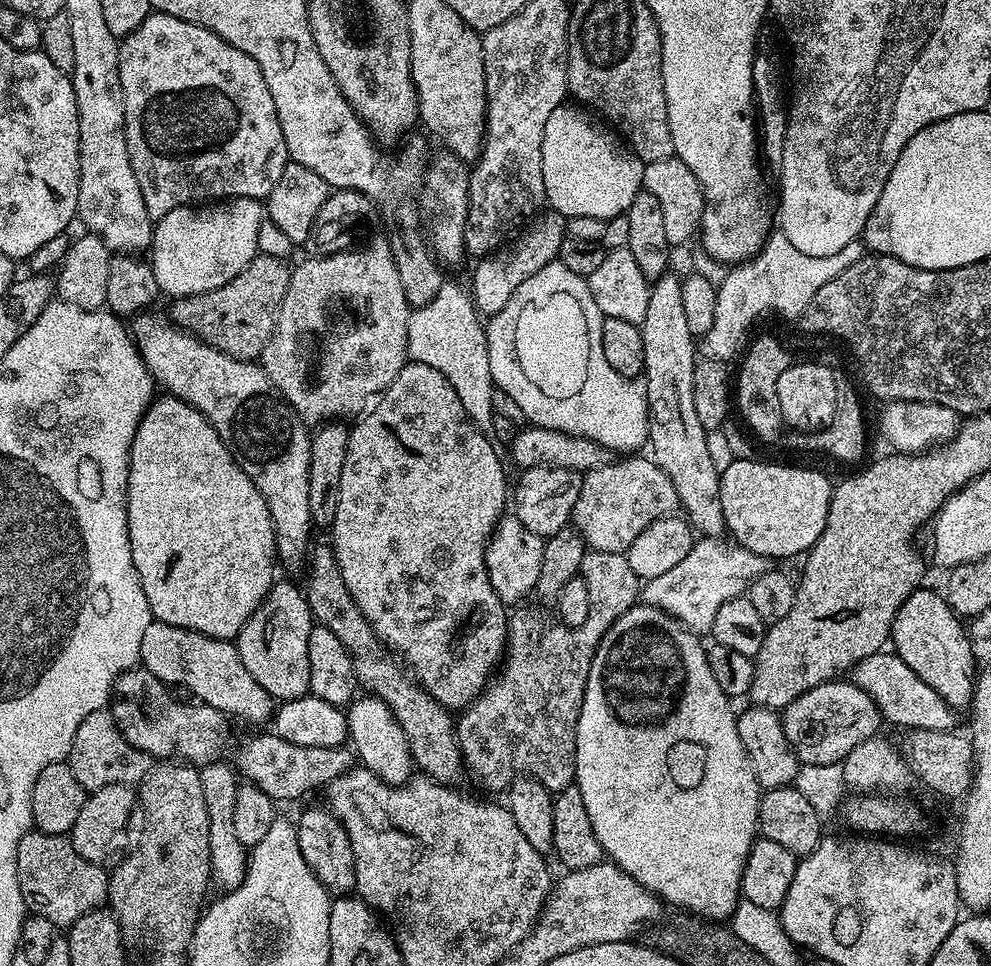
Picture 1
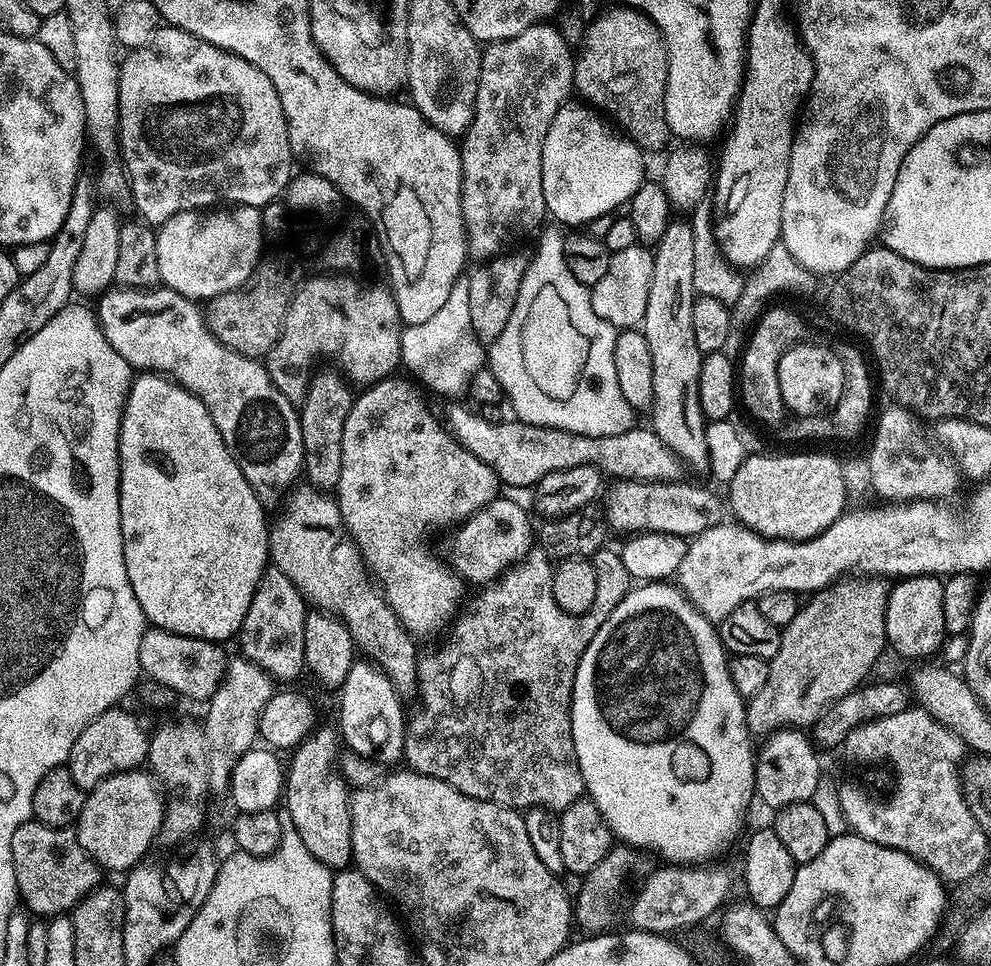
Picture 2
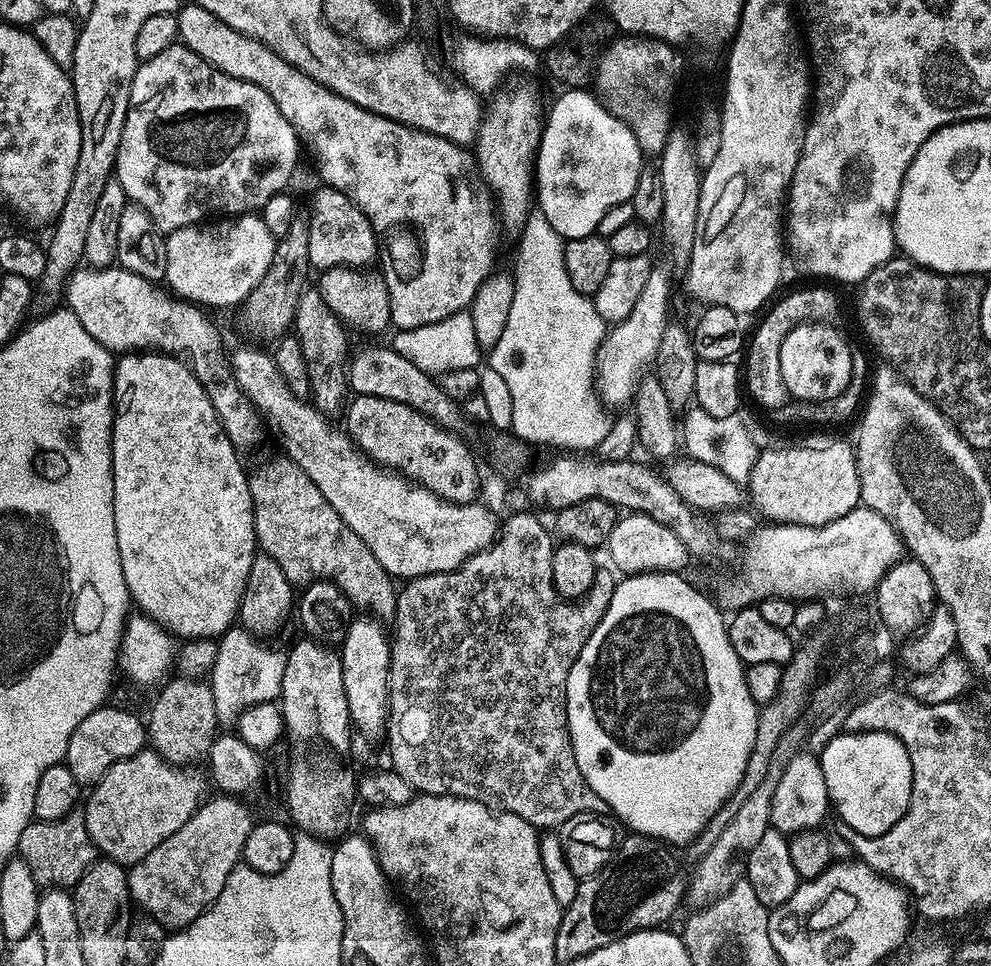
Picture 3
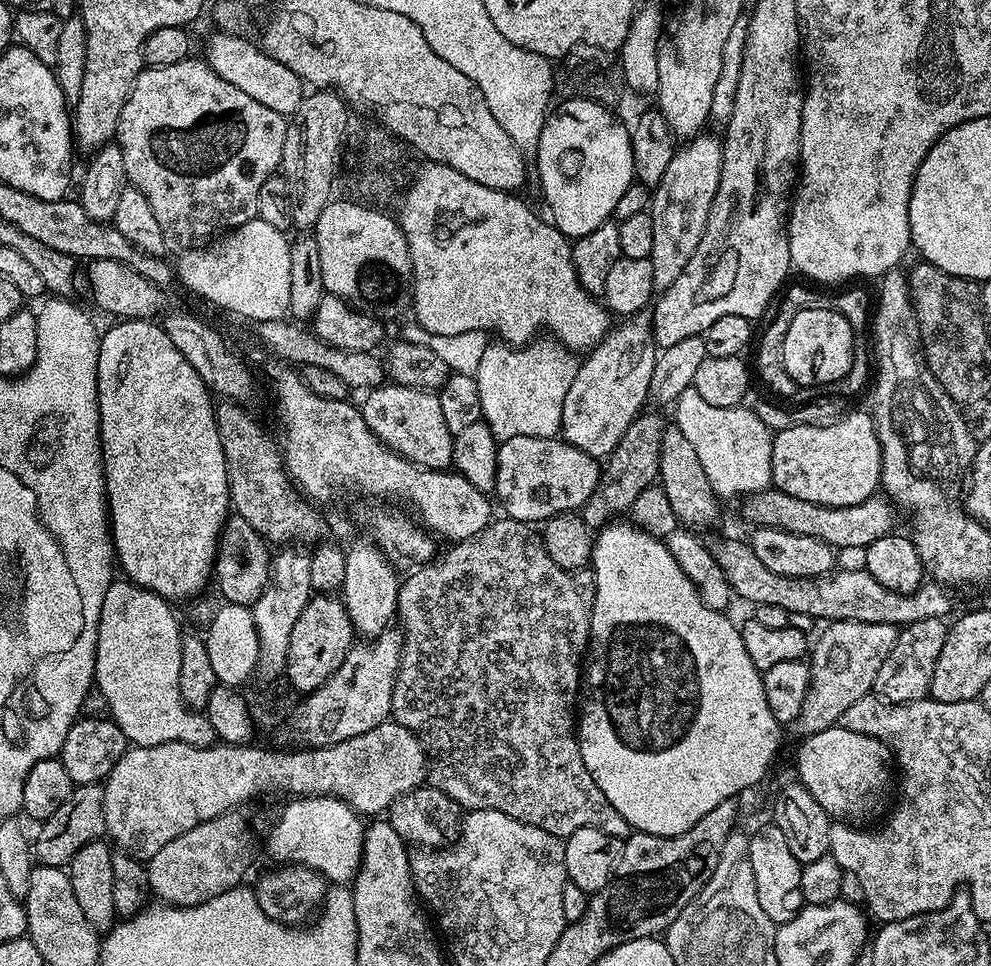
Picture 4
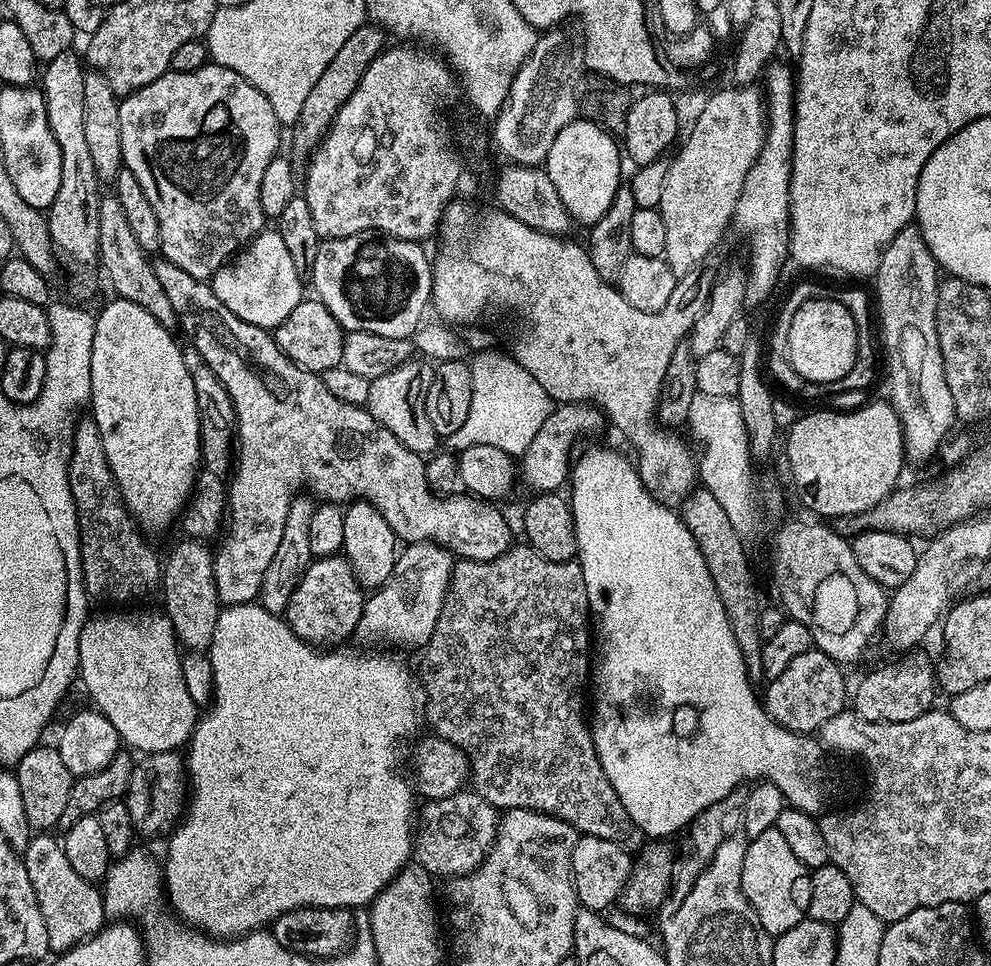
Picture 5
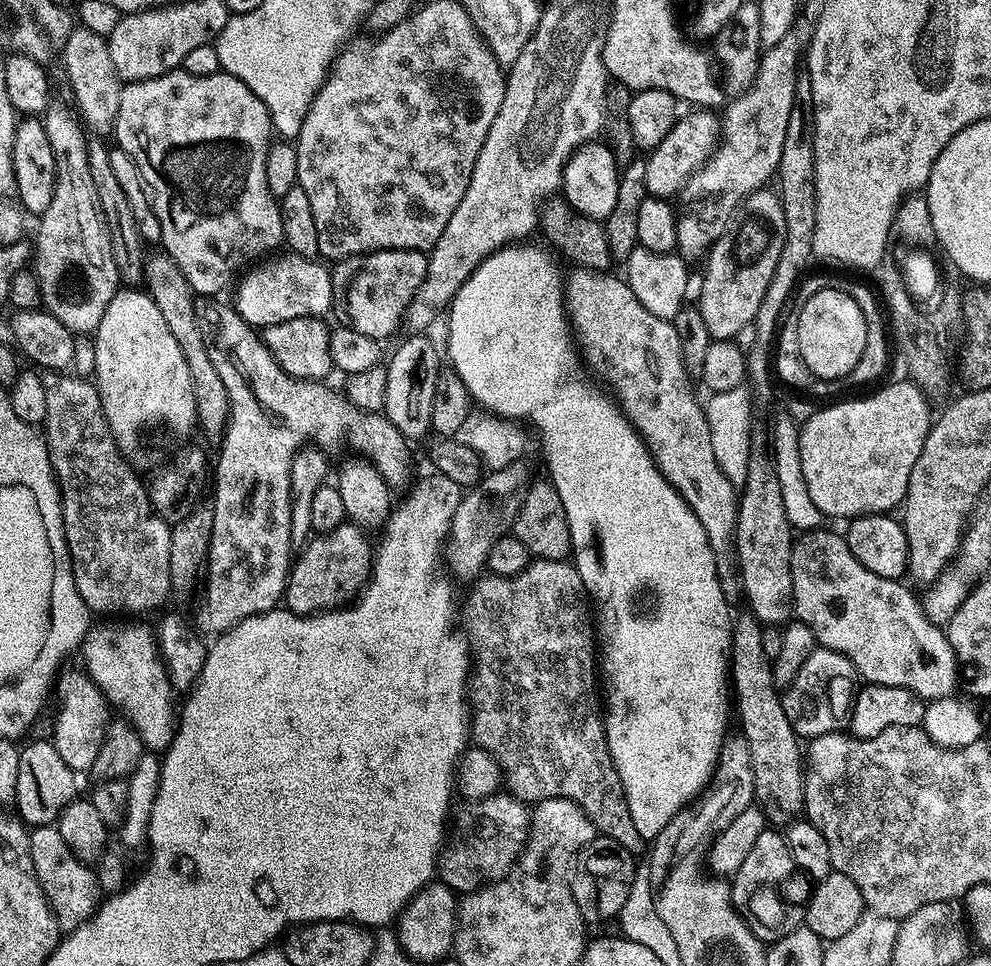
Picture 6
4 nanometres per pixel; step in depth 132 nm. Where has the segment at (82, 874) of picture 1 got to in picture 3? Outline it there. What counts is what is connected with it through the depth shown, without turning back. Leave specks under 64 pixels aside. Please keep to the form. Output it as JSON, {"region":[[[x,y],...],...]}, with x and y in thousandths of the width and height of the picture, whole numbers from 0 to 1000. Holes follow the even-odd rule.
{"region":[[[74,839],[58,849],[33,848],[26,859],[22,859],[18,886],[26,892],[26,896],[30,896],[30,905],[34,905],[41,920],[72,921],[83,909],[83,905],[87,905],[89,898],[98,890],[99,883],[87,859],[84,840]]]}

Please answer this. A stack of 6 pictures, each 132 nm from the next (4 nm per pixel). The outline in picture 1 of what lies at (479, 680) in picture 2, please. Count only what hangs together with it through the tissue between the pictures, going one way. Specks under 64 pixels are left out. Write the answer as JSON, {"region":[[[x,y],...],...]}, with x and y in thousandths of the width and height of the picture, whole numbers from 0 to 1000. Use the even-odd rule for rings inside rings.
{"region":[[[590,570],[584,595],[588,596],[595,611],[595,640],[591,640],[587,648],[577,650],[577,658],[573,658],[573,650],[557,648],[557,675],[553,675],[553,671],[545,675],[543,670],[541,675],[533,675],[533,679],[529,679],[529,667],[533,667],[529,658],[533,658],[533,652],[539,646],[537,642],[518,637],[515,642],[516,674],[508,680],[507,690],[497,699],[487,719],[467,734],[463,738],[464,745],[462,741],[459,746],[459,765],[467,784],[467,794],[473,795],[480,802],[481,810],[496,820],[508,821],[524,803],[546,811],[556,822],[578,815],[581,806],[581,757],[597,682],[612,652],[616,652],[632,631],[642,628],[648,617],[648,601],[640,594],[631,572]]]}

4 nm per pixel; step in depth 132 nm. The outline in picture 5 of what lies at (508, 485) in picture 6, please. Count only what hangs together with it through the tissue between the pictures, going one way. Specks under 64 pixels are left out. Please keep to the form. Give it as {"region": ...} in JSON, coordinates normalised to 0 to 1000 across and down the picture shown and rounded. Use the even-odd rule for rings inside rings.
{"region":[[[578,416],[576,418],[562,417],[557,423],[557,428],[547,437],[547,442],[543,444],[543,449],[539,449],[539,458],[529,467],[523,484],[527,490],[527,501],[533,505],[538,505],[538,510],[547,509],[564,510],[565,504],[572,502],[575,497],[575,481],[579,476],[577,463],[584,458],[588,451],[593,451],[596,447],[601,447],[607,439],[606,423],[592,416]],[[434,559],[408,563],[403,568],[394,598],[368,620],[358,661],[363,661],[367,669],[378,668],[377,665],[404,665],[429,670],[440,651],[457,587],[457,572],[445,563],[437,563]]]}

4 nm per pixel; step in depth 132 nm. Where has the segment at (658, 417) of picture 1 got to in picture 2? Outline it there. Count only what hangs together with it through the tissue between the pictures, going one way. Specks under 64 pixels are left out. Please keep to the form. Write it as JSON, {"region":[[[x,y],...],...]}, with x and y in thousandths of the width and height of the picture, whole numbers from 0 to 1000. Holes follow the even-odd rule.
{"region":[[[675,227],[666,248],[660,253],[660,288],[656,288],[656,308],[648,343],[660,375],[660,416],[656,423],[656,442],[681,472],[697,486],[714,483],[712,445],[714,439],[704,416],[704,387],[708,365],[700,354],[699,322],[704,310],[700,298],[700,256],[693,227]]]}

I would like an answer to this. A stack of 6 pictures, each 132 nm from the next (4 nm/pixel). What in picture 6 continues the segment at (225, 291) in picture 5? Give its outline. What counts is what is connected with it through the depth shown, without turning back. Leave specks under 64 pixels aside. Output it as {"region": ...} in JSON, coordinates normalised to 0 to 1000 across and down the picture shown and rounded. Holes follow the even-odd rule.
{"region":[[[286,264],[259,272],[253,280],[247,281],[241,291],[242,299],[239,300],[236,312],[238,324],[262,342],[271,335],[289,333],[293,329],[330,328],[335,317],[335,287],[332,278],[327,278],[328,274],[319,267]],[[279,267],[280,269],[274,269]]]}

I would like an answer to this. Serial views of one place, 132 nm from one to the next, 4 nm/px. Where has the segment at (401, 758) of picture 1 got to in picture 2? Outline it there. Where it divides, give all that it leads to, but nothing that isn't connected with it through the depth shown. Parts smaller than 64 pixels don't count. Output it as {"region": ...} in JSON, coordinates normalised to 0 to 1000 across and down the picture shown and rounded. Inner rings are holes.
{"region":[[[360,682],[353,689],[346,708],[341,713],[343,719],[343,749],[341,757],[350,777],[365,781],[388,793],[403,788],[408,781],[408,751],[410,736],[404,730],[401,709],[383,690],[370,682]]]}

